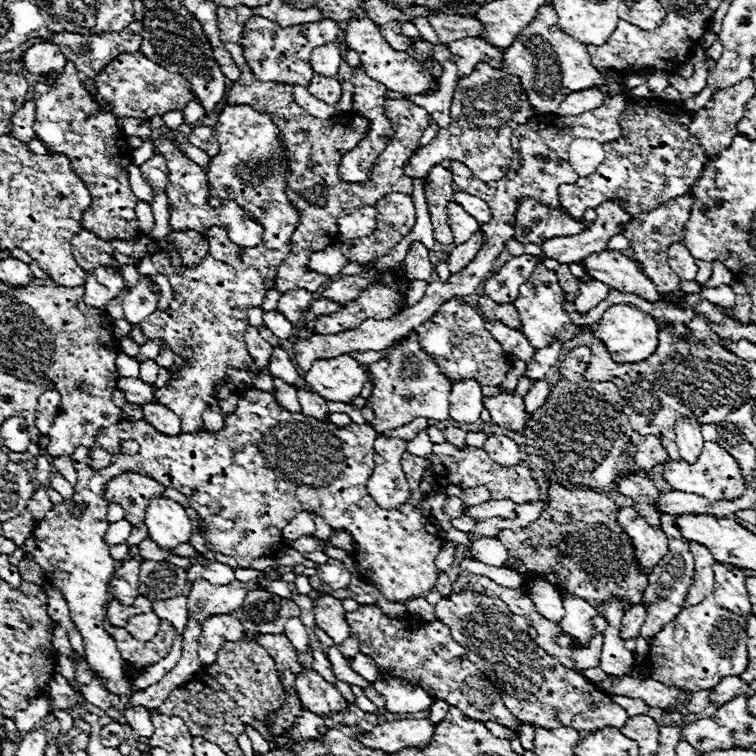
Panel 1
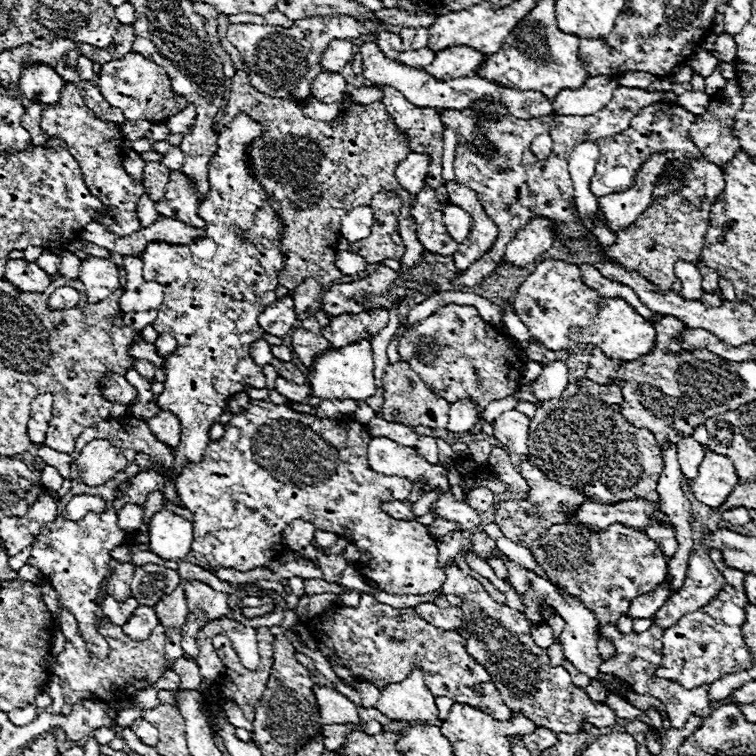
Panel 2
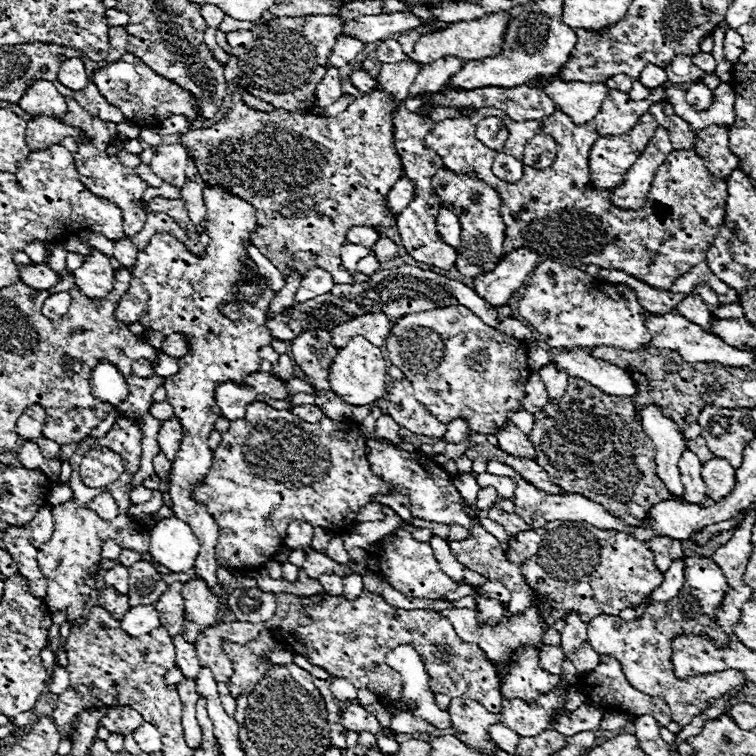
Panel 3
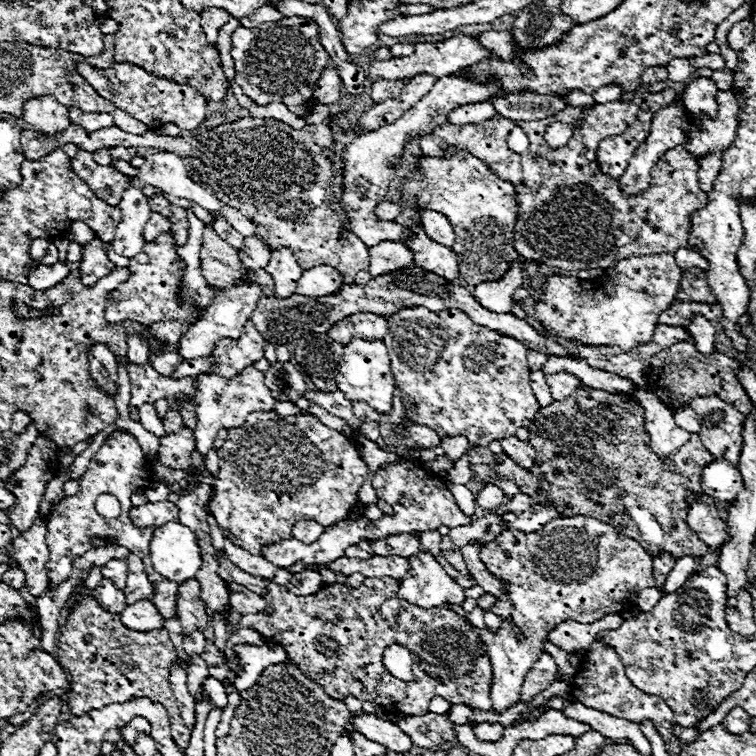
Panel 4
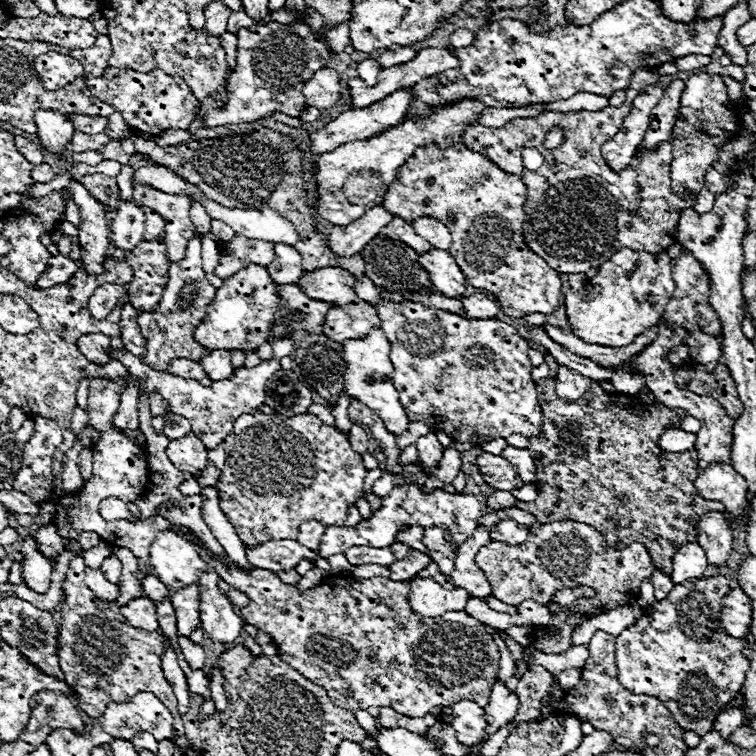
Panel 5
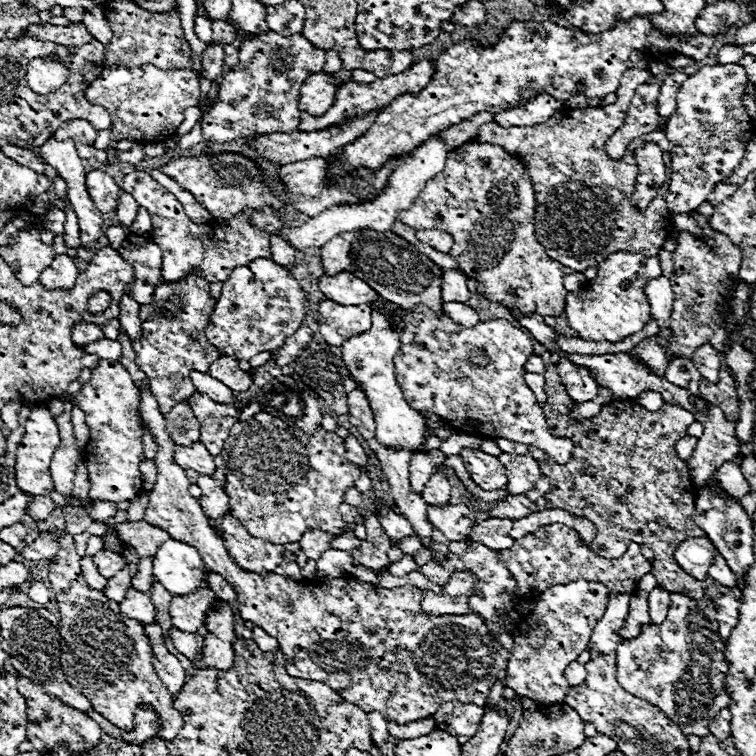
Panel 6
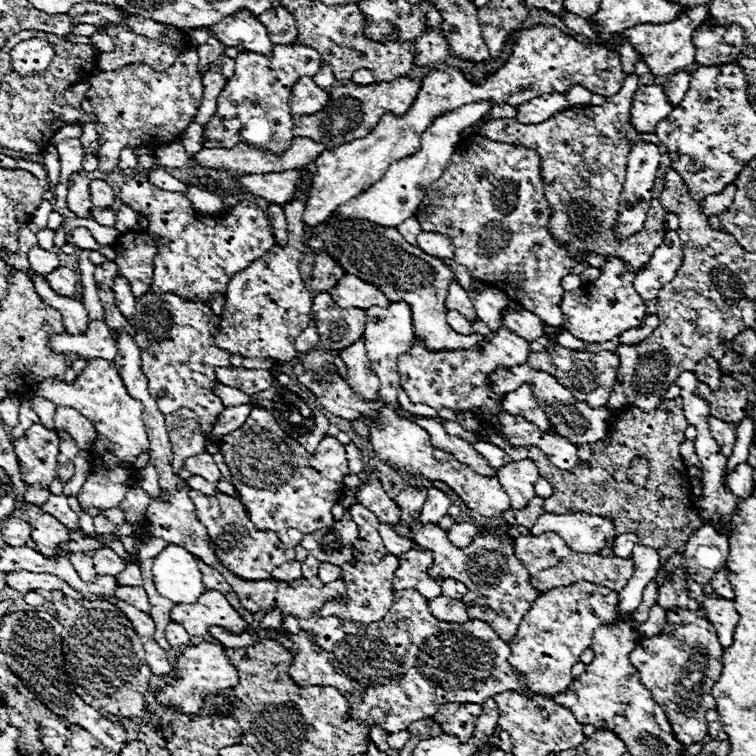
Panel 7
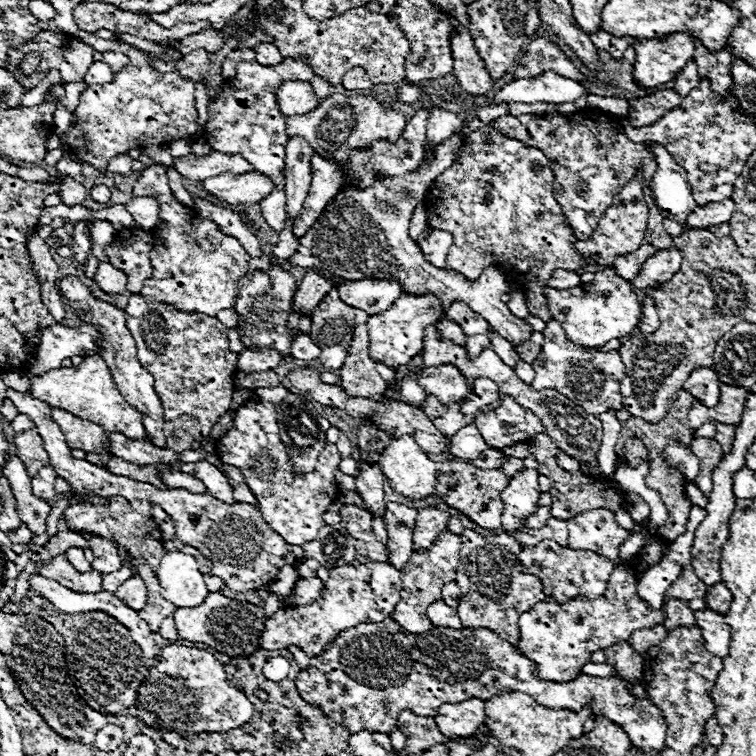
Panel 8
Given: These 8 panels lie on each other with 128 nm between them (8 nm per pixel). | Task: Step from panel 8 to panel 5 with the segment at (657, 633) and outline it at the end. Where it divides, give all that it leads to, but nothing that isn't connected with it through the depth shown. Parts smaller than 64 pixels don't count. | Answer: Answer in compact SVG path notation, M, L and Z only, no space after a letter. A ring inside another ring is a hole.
M654 570L652 586L654 586L654 596L656 596L656 600L666 598L666 594L674 588L674 584L672 584L670 576L668 576L668 574L664 574L664 572L660 572L660 570Z

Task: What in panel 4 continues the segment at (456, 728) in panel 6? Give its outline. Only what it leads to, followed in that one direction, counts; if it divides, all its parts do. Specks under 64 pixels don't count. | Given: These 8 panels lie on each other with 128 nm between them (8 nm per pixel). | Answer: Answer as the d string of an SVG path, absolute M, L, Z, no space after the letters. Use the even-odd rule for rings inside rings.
M454 704L448 712L448 718L454 724L468 724L468 716L472 716L472 708L466 704ZM478 724L474 728L474 734L480 738L480 740L500 740L502 734L504 734L504 726L502 724Z

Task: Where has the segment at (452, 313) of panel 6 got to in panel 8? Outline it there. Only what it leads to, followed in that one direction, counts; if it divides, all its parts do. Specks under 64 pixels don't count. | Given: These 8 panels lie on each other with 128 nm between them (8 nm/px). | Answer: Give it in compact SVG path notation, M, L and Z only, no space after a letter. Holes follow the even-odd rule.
M444 318L444 320L438 324L438 332L440 332L444 338L450 338L454 344L464 344L464 342L466 342L464 330L462 330L456 322L452 322L452 320L448 320L448 318Z

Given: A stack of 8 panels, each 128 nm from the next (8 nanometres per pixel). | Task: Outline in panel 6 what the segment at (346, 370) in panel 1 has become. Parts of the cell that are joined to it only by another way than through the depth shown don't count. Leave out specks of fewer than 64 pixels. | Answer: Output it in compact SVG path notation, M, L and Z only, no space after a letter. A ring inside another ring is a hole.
M374 310L372 316L372 328L346 340L342 344L342 358L346 362L346 368L350 370L352 380L356 386L366 394L370 408L376 418L376 436L380 444L386 446L402 446L406 450L412 450L422 444L424 440L424 418L422 414L414 412L408 402L402 396L402 390L396 384L394 376L394 356L400 348L398 332L392 330L386 322L386 316Z

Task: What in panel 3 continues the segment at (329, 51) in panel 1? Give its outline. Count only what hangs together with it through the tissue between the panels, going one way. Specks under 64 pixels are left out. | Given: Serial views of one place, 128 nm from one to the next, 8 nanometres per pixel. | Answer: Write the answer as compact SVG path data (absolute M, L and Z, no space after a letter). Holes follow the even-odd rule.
M340 36L334 44L334 50L332 50L330 58L328 58L328 66L342 68L348 62L354 62L362 48L364 48L364 42L360 42L356 38L350 38L350 36Z

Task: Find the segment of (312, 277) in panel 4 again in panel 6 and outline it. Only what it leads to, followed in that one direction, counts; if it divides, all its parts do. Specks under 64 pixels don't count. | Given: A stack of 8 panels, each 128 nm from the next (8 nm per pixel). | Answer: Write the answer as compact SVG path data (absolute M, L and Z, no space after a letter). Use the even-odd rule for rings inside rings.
M338 272L334 276L324 274L318 282L318 288L336 304L368 304L378 298L378 294L352 272Z

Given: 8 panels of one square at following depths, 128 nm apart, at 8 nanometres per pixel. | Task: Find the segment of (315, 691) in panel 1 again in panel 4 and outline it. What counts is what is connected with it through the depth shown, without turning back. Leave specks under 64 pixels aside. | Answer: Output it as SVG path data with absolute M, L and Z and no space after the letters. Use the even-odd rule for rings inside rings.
M356 714L352 716L352 728L360 734L364 734L368 740L374 740L390 750L396 750L396 752L408 752L412 742L410 738L392 722L388 720L382 720L382 718L376 718L374 714Z

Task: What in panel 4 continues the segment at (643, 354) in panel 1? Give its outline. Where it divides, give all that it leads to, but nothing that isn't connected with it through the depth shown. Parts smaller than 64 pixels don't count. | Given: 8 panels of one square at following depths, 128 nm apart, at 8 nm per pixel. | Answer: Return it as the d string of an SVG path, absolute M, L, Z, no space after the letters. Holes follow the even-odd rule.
M642 256L620 260L598 280L550 274L540 284L540 300L534 302L534 318L554 336L588 346L638 348L652 340L658 316L672 304L682 280L674 256Z

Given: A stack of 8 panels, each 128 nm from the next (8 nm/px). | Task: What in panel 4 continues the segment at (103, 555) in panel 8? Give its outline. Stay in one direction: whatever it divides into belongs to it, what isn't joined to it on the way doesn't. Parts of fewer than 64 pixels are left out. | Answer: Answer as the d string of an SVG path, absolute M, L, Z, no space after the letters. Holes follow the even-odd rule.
M110 560L104 568L102 568L102 576L112 580L116 584L116 588L126 588L126 574L128 574L128 566L124 560Z

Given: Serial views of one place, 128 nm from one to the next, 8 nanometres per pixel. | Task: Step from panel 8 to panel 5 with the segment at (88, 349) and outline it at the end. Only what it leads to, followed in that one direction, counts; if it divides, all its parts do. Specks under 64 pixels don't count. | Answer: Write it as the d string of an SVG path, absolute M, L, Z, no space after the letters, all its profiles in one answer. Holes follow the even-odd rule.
M110 350L110 356L114 360L120 360L126 366L126 370L142 382L142 388L148 396L158 392L166 402L166 412L184 416L190 422L192 432L204 442L208 450L216 448L234 430L234 422L240 414L256 412L266 402L266 380L281 369L280 362L272 358L272 360L264 360L260 366L238 368L228 380L214 380L210 386L202 386L198 380L192 378L180 378L180 376L170 376L166 372L158 372L148 364L140 362L138 358L130 356L130 352L126 350L122 352Z

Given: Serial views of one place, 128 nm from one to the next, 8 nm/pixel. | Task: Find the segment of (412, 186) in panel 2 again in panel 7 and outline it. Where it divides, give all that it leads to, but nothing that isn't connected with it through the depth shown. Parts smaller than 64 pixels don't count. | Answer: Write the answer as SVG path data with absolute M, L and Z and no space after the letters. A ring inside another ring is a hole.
M328 252L316 254L314 268L312 268L312 288L316 292L326 292L326 288L332 288L342 276L344 270Z

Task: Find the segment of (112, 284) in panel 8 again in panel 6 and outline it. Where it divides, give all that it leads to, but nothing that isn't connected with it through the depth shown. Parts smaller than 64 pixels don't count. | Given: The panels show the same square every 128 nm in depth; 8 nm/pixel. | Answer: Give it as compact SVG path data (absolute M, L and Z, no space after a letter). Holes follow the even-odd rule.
M124 296L122 302L120 302L120 326L122 326L122 332L132 340L136 342L138 336L142 336L142 328L140 328L140 318L138 318L138 312L140 312L140 304L136 300L132 300L130 296Z

